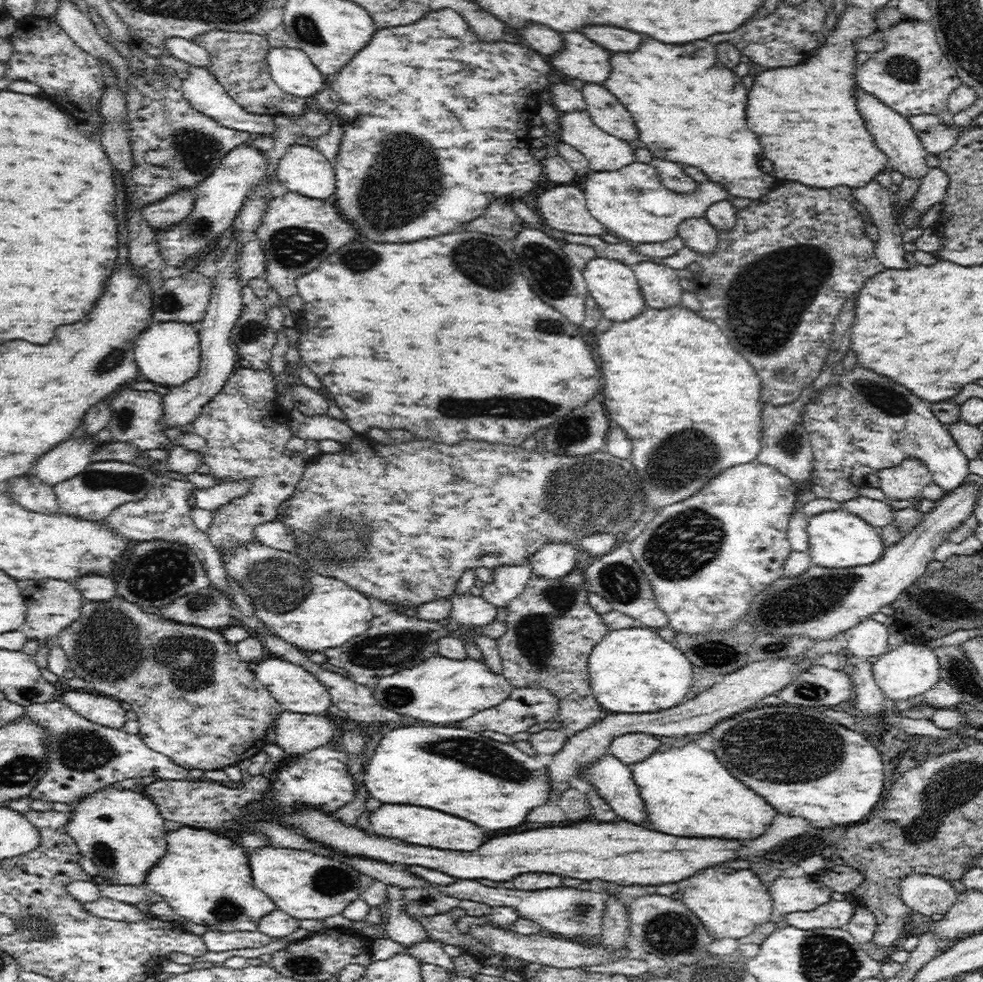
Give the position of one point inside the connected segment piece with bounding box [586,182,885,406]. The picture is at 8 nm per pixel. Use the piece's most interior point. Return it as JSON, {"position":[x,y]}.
{"position":[777,306]}

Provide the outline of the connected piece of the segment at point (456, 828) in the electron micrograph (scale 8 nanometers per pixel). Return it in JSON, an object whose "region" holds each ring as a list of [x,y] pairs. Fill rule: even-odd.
{"region":[[[398,804],[380,806],[370,814],[370,822],[372,822],[372,830],[378,836],[398,838],[402,842],[420,844],[420,846],[472,852],[472,850],[478,850],[478,846],[484,842],[484,830],[478,828],[476,824],[456,818],[452,814],[444,814],[440,810],[426,810],[422,806],[398,806]]]}

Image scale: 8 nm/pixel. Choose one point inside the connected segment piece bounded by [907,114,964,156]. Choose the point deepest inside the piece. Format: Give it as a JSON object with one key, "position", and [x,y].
{"position":[937,137]}

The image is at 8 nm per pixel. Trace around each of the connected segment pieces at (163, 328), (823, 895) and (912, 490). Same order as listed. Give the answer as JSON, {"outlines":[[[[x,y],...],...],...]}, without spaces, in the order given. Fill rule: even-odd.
{"outlines":[[[[176,321],[153,323],[135,340],[134,358],[144,379],[167,388],[180,386],[193,379],[201,365],[198,326]]],[[[804,875],[802,877],[779,876],[770,886],[770,896],[773,898],[773,911],[770,921],[782,929],[785,916],[791,912],[810,912],[830,901],[832,889],[822,883],[819,877]]],[[[908,458],[899,466],[880,470],[879,478],[886,500],[897,505],[918,497],[924,487],[933,482],[930,470],[918,458]]]]}

